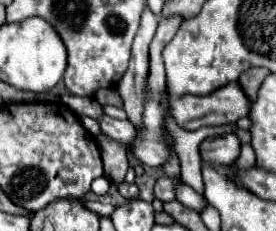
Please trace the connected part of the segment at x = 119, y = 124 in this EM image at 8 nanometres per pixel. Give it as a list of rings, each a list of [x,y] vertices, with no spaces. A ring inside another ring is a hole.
[[[108,115],[102,117],[100,121],[100,129],[110,135],[112,139],[116,139],[118,143],[122,145],[132,145],[134,143],[134,137],[136,137],[136,127],[126,119],[126,121],[120,121],[120,119],[112,119]]]

